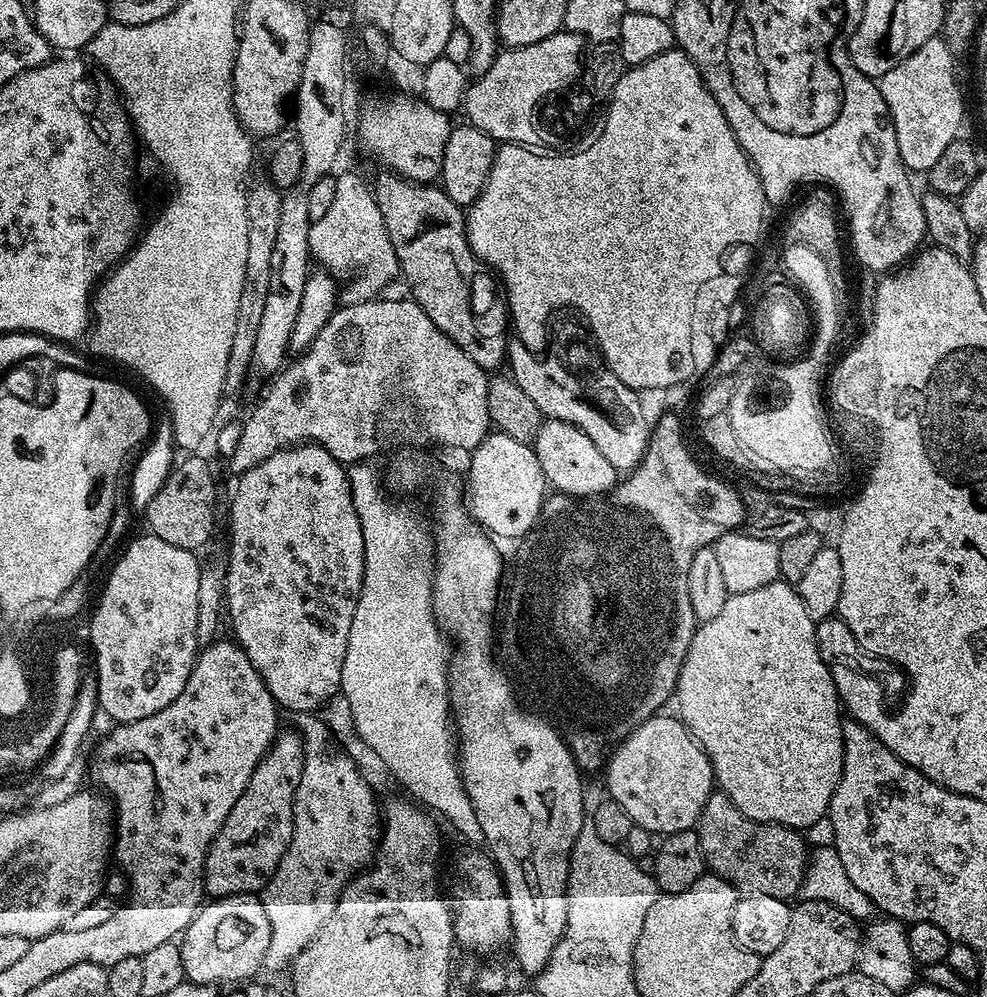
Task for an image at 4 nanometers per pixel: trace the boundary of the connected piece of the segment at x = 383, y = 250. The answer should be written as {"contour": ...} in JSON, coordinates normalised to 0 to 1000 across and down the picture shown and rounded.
{"contour":[[[359,173],[343,174],[340,177],[337,204],[327,219],[316,223],[311,245],[314,247],[317,262],[338,275],[349,273],[352,269],[369,267],[375,264],[379,257],[385,257],[385,268],[381,265],[373,266],[369,277],[357,282],[350,295],[348,292],[347,301],[350,306],[384,300],[390,294],[388,292],[400,280],[404,280],[400,249],[378,192],[373,183],[371,187],[370,181]]]}

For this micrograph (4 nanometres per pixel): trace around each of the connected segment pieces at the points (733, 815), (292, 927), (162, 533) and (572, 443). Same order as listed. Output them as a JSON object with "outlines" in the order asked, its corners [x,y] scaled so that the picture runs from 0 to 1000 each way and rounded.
{"outlines":[[[[722,793],[721,798],[715,804],[711,812],[708,824],[703,834],[707,837],[707,845],[711,845],[711,857],[716,874],[722,879],[730,879],[736,885],[745,889],[747,896],[756,899],[768,897],[780,897],[780,901],[801,904],[810,896],[815,877],[819,873],[821,851],[815,848],[815,843],[805,830],[797,830],[791,826],[773,826],[767,822],[756,820],[744,804],[733,794]]],[[[316,716],[303,719],[303,733],[308,743],[308,767],[306,780],[300,789],[300,799],[294,815],[294,849],[282,865],[282,873],[272,882],[265,893],[265,902],[270,909],[270,921],[274,921],[274,950],[270,953],[266,974],[284,975],[293,970],[310,949],[330,929],[330,921],[338,917],[338,909],[349,896],[349,890],[357,880],[378,866],[383,854],[383,844],[387,838],[387,810],[381,807],[381,798],[373,787],[365,770],[349,754],[336,751],[336,738],[332,730]]],[[[190,455],[186,462],[179,464],[164,483],[160,495],[152,499],[150,509],[145,511],[144,518],[150,521],[149,533],[153,537],[164,540],[164,544],[172,544],[172,548],[184,548],[184,552],[199,554],[215,538],[219,530],[219,477],[215,469],[203,455]]],[[[552,420],[548,424],[541,442],[543,458],[549,467],[549,475],[556,490],[572,497],[586,497],[589,499],[607,499],[613,493],[620,492],[626,484],[626,470],[618,467],[618,463],[586,431],[586,427],[578,427],[578,423],[565,423]]]]}

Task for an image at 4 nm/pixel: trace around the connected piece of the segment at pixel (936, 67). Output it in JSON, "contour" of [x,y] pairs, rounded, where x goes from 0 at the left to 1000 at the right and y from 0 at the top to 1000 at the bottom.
{"contour":[[[949,35],[934,42],[934,46],[930,46],[930,50],[922,54],[922,58],[910,62],[906,70],[898,70],[898,74],[891,77],[892,93],[902,110],[902,118],[910,142],[910,154],[921,174],[939,175],[946,166],[946,162],[954,158],[958,146],[963,146],[963,142],[967,142],[974,135],[973,123],[977,120],[977,96],[973,93],[972,82],[969,81],[969,68],[971,64],[965,59],[963,46],[958,46],[958,42]]]}

